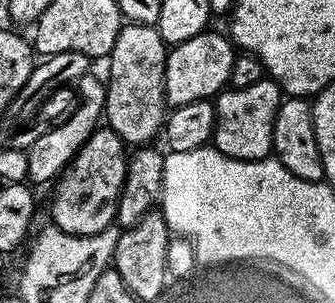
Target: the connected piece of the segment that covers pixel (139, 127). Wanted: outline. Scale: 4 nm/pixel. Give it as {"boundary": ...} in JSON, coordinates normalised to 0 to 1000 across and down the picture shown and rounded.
{"boundary":[[[370,76],[367,96],[349,112],[349,139],[337,139],[325,188],[331,215],[319,224],[322,251],[313,251],[319,320],[307,366],[316,419],[334,422],[382,482],[448,479],[460,465],[451,459],[478,446],[504,366],[493,323],[493,205],[501,168],[504,149],[481,125],[472,89],[445,79]]]}

